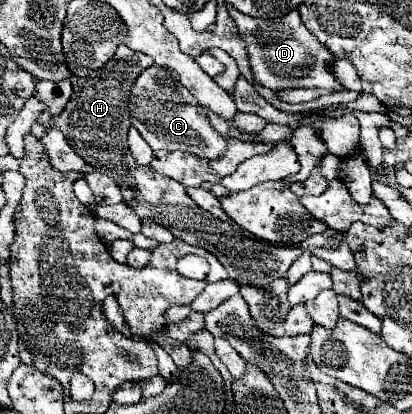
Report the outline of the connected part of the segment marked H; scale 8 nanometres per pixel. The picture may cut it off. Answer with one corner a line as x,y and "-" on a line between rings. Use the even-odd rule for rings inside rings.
119,45
115,55
99,71
91,71
91,75
87,77
71,77
73,95
67,107
63,109
63,113
55,115
51,123
59,127
59,131
65,135
67,143
79,157
83,157
87,163
95,165
95,169
107,173
109,177
115,179
115,183
119,183
123,191
123,203
127,203
139,215
139,219
145,217
153,219
155,223
167,227
175,237
183,239
185,243
199,245
209,253
213,253
219,259
219,263
227,269
229,279
238,281
240,293
251,309
255,325
261,331
277,337
285,333
287,335
311,333
315,323
307,315
303,305
295,305
291,309
291,303
287,299
289,283
283,277
289,265
303,253
301,247
281,247
239,233
237,229
231,227
229,221
221,221
211,213
203,211
187,195
185,187
179,181
171,177
163,177
155,173
151,167
139,167
135,163
127,145
127,131
131,127
127,99
135,79
141,75
141,71
145,71
151,65
153,59
149,55
131,51
127,45
-
283,321
285,321
285,331
283,331

